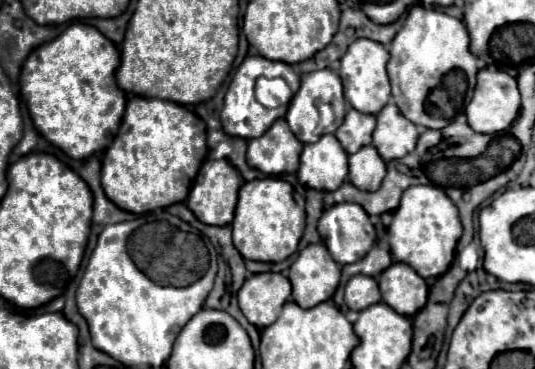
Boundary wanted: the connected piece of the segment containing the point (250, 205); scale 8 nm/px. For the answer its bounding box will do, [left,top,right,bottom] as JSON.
[232,178,305,262]

